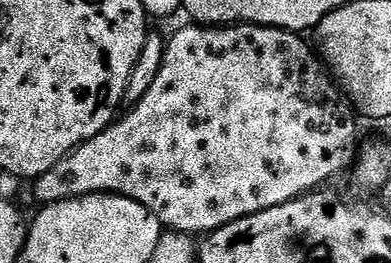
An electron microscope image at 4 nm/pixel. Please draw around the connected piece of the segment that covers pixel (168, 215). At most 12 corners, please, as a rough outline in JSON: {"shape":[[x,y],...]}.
{"shape":[[187,24],[157,80],[34,179],[206,236],[357,157],[276,26]]}

